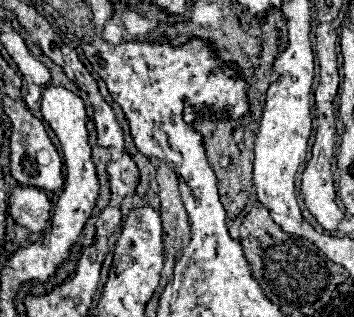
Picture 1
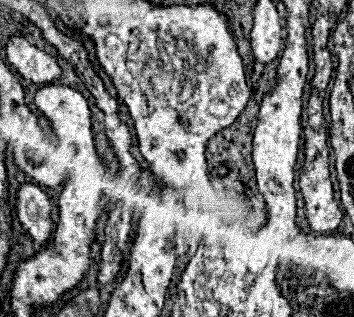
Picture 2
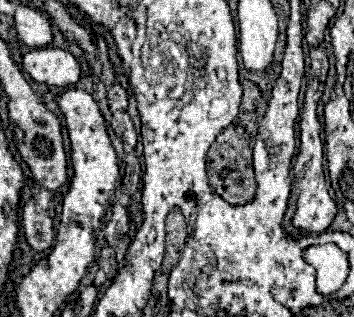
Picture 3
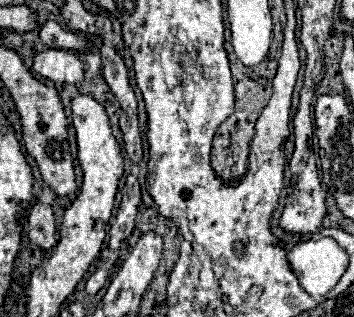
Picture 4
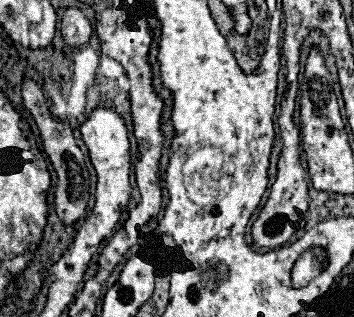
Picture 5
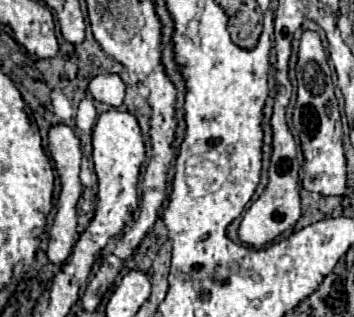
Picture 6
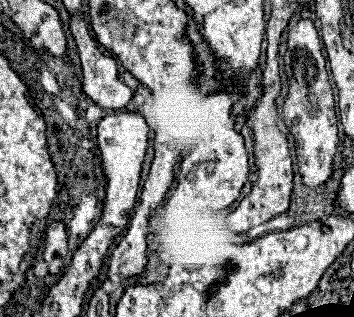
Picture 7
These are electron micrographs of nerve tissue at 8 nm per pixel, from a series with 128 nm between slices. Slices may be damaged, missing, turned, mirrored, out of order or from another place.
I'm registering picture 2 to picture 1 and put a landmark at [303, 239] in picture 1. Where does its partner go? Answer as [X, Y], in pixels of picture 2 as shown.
[299, 241]

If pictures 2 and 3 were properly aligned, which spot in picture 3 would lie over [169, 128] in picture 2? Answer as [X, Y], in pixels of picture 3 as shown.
[171, 128]

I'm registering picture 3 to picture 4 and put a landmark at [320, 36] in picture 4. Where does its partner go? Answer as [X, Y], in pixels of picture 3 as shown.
[320, 36]

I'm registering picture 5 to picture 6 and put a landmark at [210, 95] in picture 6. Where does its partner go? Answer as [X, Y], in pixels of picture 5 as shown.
[211, 92]

